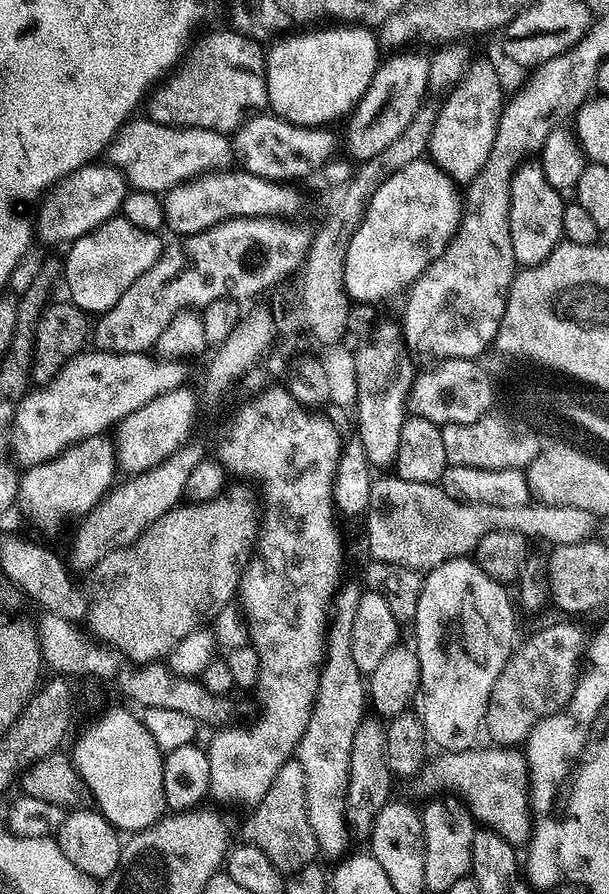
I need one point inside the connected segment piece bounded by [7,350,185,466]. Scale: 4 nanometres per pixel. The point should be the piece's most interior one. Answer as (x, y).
(95, 390)

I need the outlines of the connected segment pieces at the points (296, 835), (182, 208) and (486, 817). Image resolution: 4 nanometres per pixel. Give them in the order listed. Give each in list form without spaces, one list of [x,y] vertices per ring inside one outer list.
[[[293,758],[284,763],[274,782],[270,782],[270,790],[266,790],[262,802],[251,809],[249,816],[252,817],[248,820],[247,839],[258,846],[258,850],[262,850],[280,872],[297,872],[317,859],[320,847],[314,838],[314,830],[310,830],[310,818],[306,814],[306,778],[299,760]]]
[[[221,170],[219,172],[205,172],[202,176],[193,176],[191,180],[183,180],[178,186],[174,186],[169,192],[163,193],[164,201],[164,228],[176,233],[177,237],[198,234],[207,228],[213,228],[215,224],[221,224],[227,220],[240,220],[243,216],[292,216],[300,208],[300,196],[295,192],[295,187],[284,182],[258,178],[254,174],[243,170]]]
[[[477,746],[461,752],[440,752],[433,755],[418,773],[424,792],[440,794],[445,788],[467,808],[473,821],[487,831],[506,838],[517,846],[527,845],[532,830],[528,802],[528,761],[523,751],[512,746]]]

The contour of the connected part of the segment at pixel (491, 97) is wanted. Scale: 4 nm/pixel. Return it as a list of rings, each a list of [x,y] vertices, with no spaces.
[[[473,59],[465,69],[464,77],[443,100],[428,139],[427,155],[451,180],[464,186],[476,177],[482,166],[486,166],[486,158],[490,158],[490,146],[494,146],[494,134],[498,130],[500,109],[506,103],[506,92],[500,89],[500,76],[495,66],[488,60]]]

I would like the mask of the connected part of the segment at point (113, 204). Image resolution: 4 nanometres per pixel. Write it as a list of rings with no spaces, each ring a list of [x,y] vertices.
[[[104,162],[86,164],[43,193],[36,220],[34,216],[35,235],[44,244],[62,243],[61,245],[76,240],[79,236],[85,236],[120,212],[122,202],[129,191],[128,181],[117,168]]]

